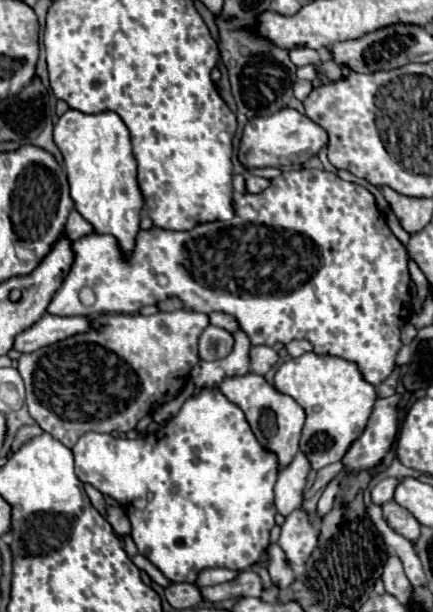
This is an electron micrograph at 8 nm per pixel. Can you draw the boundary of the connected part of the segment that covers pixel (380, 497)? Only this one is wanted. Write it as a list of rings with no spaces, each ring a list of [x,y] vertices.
[[[393,477],[379,481],[379,483],[371,489],[371,501],[373,501],[375,505],[383,505],[383,503],[391,501],[397,483],[399,483],[399,479],[393,479]]]

